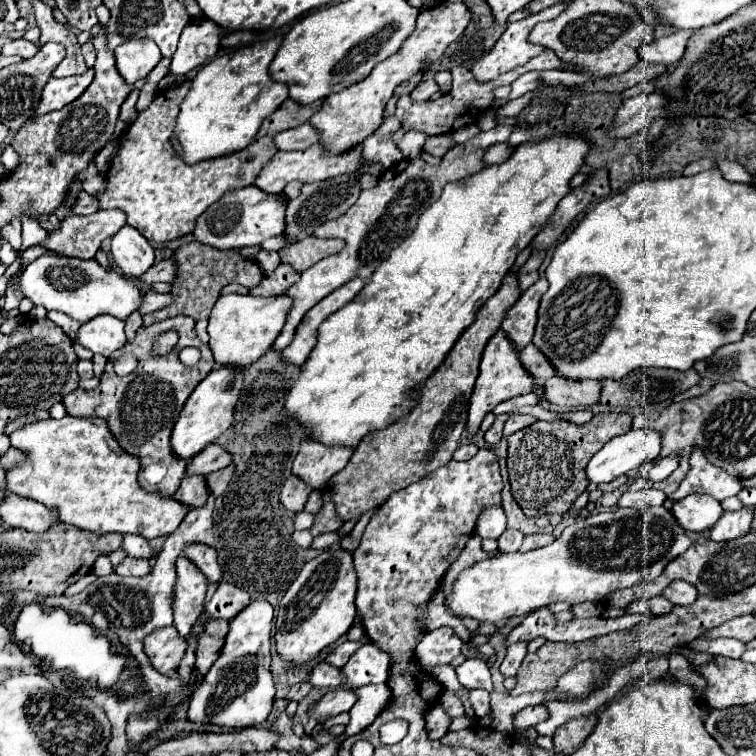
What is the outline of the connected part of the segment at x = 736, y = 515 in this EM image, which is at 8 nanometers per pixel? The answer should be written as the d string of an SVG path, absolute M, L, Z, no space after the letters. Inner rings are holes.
M752 508L724 512L724 516L710 530L710 540L716 540L716 542L736 540L750 532L750 522L752 522Z

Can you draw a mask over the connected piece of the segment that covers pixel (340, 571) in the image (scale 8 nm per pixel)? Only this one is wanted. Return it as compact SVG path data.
M346 550L324 552L300 570L300 576L284 594L274 622L276 652L286 664L306 666L326 646L334 644L340 636L350 630L356 616L356 582L358 578L354 572L352 554Z

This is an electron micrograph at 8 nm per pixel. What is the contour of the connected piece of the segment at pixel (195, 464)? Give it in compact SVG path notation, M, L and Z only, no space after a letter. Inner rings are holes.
M208 444L200 454L196 454L194 458L188 460L186 466L186 474L210 474L216 472L220 468L226 468L232 462L232 456L228 452L224 452L224 448L216 446L216 444Z

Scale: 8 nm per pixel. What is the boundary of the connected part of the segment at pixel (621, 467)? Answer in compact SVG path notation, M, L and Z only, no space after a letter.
M630 430L612 438L600 452L596 452L588 466L588 480L594 484L612 482L614 478L654 460L660 454L660 434L654 430Z

